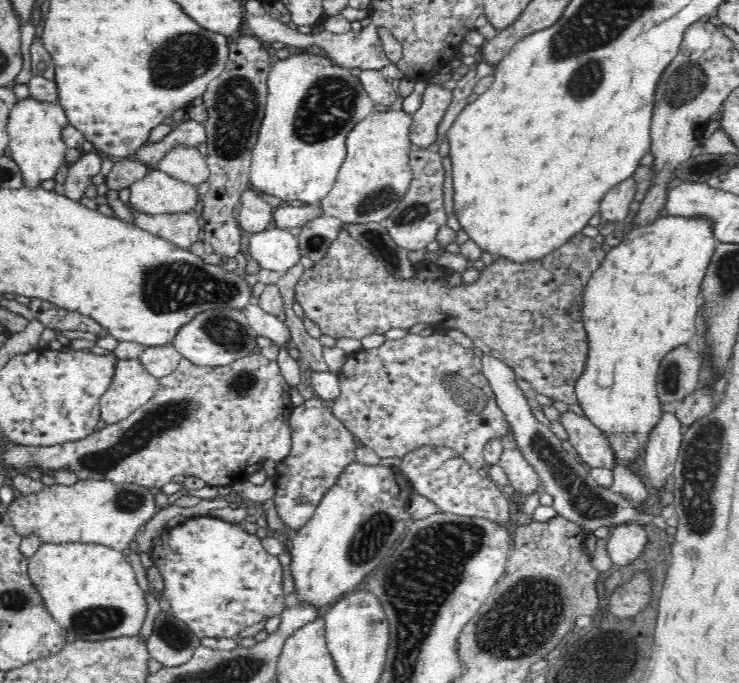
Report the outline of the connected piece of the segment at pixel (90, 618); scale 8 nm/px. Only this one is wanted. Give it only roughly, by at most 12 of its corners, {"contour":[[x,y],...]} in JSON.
{"contour":[[43,544],[27,576],[78,640],[140,632],[121,551]]}

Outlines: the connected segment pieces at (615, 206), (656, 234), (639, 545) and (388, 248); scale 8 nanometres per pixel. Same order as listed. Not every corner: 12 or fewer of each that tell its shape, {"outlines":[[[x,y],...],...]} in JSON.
{"outlines":[[[631,178],[615,184],[600,199],[601,220],[626,218],[635,200]],[[709,222],[630,230],[586,281],[575,402],[611,489],[662,420],[659,368],[698,338]],[[614,525],[606,537],[606,556],[616,567],[640,557],[644,527]],[[380,222],[347,224],[351,236],[384,264],[390,277],[414,275],[408,251]]]}

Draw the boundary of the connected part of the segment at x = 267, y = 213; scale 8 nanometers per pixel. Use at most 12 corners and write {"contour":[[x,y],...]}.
{"contour":[[246,190],[237,223],[244,235],[268,229],[270,203]]}

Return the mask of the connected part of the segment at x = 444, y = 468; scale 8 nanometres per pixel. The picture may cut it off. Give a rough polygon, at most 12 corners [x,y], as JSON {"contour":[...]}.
{"contour":[[420,446],[398,467],[439,509],[501,524],[510,500],[445,446]]}

